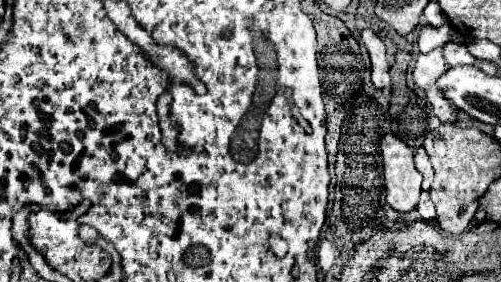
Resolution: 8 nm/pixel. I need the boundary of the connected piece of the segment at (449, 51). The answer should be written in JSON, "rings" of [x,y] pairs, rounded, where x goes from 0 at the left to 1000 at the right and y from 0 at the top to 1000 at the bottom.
{"rings":[[[894,145],[886,167],[882,167],[882,195],[890,209],[890,223],[898,238],[910,238],[910,230],[946,230],[950,209],[934,188],[934,174],[922,160],[922,152],[906,152],[906,145]]]}

